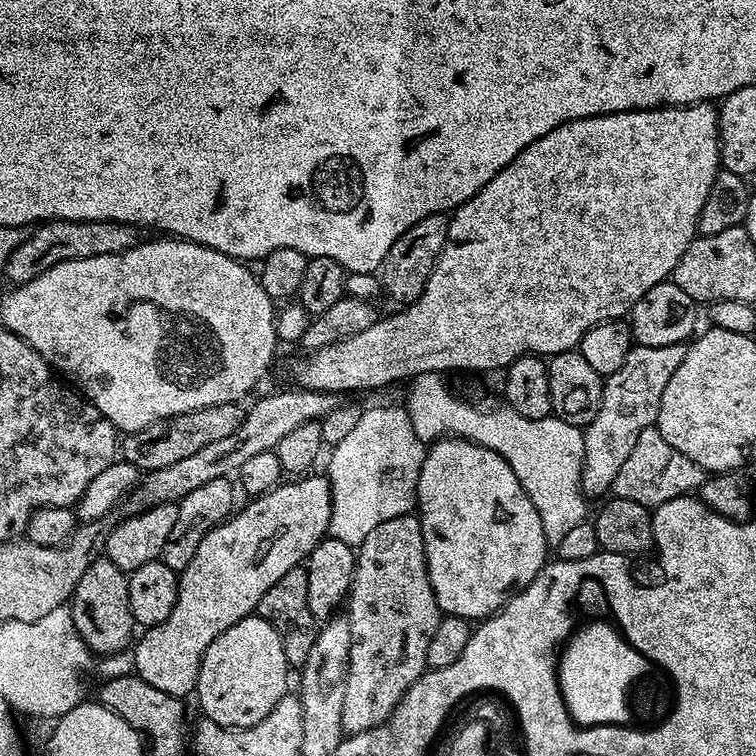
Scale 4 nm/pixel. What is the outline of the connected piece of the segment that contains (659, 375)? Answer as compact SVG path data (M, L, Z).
M636 344L626 354L626 362L614 370L604 380L602 406L598 406L598 414L583 429L584 433L584 465L580 475L580 488L589 498L609 495L618 470L630 458L634 446L638 446L638 434L642 430L653 427L658 418L658 410L662 406L662 393L666 391L666 382L682 366L682 358L686 358L684 344L674 346L642 346Z

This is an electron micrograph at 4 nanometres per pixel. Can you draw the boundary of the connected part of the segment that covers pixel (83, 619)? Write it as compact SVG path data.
M101 558L86 566L86 574L82 574L74 590L70 607L74 626L82 642L86 642L88 651L97 657L125 651L133 643L134 621L130 610L128 576L118 566L114 566L114 562Z

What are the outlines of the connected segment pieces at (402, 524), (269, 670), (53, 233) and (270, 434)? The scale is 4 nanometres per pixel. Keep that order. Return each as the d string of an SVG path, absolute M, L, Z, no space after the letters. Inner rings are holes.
M419 515L390 518L390 522L374 526L355 553L356 569L352 575L352 590L346 601L352 641L346 678L346 702L342 702L342 726L348 734L377 728L392 717L392 711L406 690L410 690L410 686L414 686L414 682L418 682L428 668L430 642L434 638L434 630L438 630L442 615L430 586Z
M253 614L234 622L230 630L218 634L218 638L206 646L194 696L195 699L200 699L200 712L217 724L232 729L252 727L262 722L274 706L278 705L279 700L290 692L288 672L290 673L290 665L286 662L286 650L282 650L282 638L278 638L278 630L274 630L270 622Z
M49 220L33 227L17 246L14 254L2 266L2 272L9 285L25 284L38 274L50 270L58 262L70 262L78 258L98 258L98 254L118 254L141 243L142 232L134 224L119 224L109 220L94 222L70 222L69 220Z
M295 386L289 389L289 392L272 392L269 396L262 397L252 409L249 407L245 411L242 426L238 426L234 434L229 434L227 438L222 438L218 442L210 442L207 446L202 446L202 450L190 454L190 458L182 458L182 462L174 462L172 466L162 466L160 470L147 473L135 491L123 501L122 508L125 508L123 511L135 514L153 508L156 504L176 504L182 498L186 498L190 490L198 490L198 486L203 486L206 482L214 482L214 478L231 477L239 473L241 466L254 454L273 451L278 446L278 442L282 442L282 438L286 438L286 434L290 434L295 427L309 424L312 420L323 420L326 414L330 414L342 402L341 397L335 392L319 392Z

